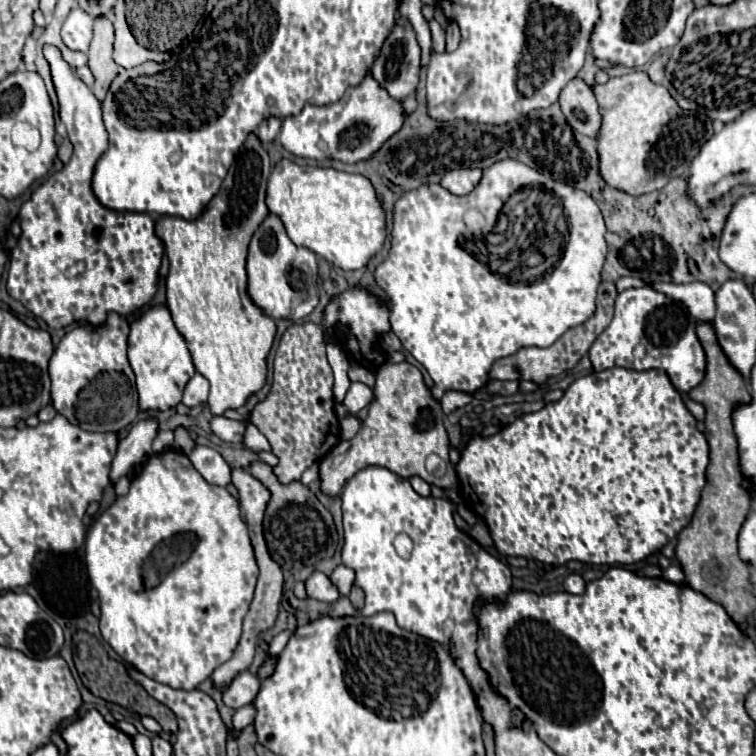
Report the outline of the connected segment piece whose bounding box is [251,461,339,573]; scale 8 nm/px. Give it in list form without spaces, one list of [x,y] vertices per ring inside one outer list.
[[[255,461],[251,465],[251,475],[257,477],[271,491],[271,501],[267,505],[263,525],[265,525],[265,541],[273,561],[279,563],[285,573],[291,573],[311,567],[321,559],[331,559],[339,547],[339,537],[333,523],[333,515],[315,497],[315,493],[309,491],[301,481],[287,485],[279,483],[277,475],[273,475],[273,467],[261,461]]]

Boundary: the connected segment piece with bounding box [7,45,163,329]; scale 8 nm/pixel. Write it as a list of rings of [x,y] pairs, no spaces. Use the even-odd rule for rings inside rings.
[[[47,45],[43,53],[51,65],[59,97],[59,117],[67,127],[75,153],[59,173],[53,173],[37,187],[19,211],[21,237],[15,257],[11,257],[7,291],[51,329],[63,329],[75,321],[101,327],[111,311],[127,317],[153,299],[159,285],[163,241],[155,233],[151,215],[113,211],[95,197],[91,189],[93,169],[109,147],[101,103],[77,79],[57,47]],[[79,261],[85,263],[85,269],[71,271]]]

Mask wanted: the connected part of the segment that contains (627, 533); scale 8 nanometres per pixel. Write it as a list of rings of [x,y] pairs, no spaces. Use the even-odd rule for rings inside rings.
[[[623,367],[605,369],[601,373],[591,373],[587,377],[577,379],[569,385],[565,395],[557,403],[547,403],[537,413],[527,413],[519,417],[515,423],[507,425],[493,437],[473,437],[465,447],[459,463],[457,475],[461,479],[461,493],[469,499],[469,507],[487,523],[495,547],[501,555],[513,557],[531,557],[551,565],[563,565],[571,559],[591,563],[591,565],[631,565],[637,563],[651,553],[663,549],[673,537],[679,535],[681,527],[685,527],[699,503],[701,489],[705,485],[705,469],[709,463],[709,447],[703,433],[697,431],[695,419],[689,409],[683,405],[679,391],[669,383],[665,371],[629,371]]]

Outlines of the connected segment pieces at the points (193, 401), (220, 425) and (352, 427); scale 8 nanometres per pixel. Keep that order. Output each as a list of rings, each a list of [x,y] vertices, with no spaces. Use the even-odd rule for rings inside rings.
[[[195,373],[195,377],[185,387],[183,405],[187,405],[189,409],[193,409],[193,407],[205,403],[207,401],[207,395],[209,395],[209,381],[203,375]]]
[[[213,417],[211,419],[211,431],[221,439],[221,441],[229,441],[229,443],[237,443],[243,441],[245,435],[245,425],[227,417]]]
[[[349,415],[349,417],[345,417],[345,419],[341,419],[341,437],[343,439],[353,439],[355,435],[357,435],[357,431],[359,431],[359,427],[361,427],[361,423],[359,423],[359,419],[357,417],[353,417],[353,415]]]

